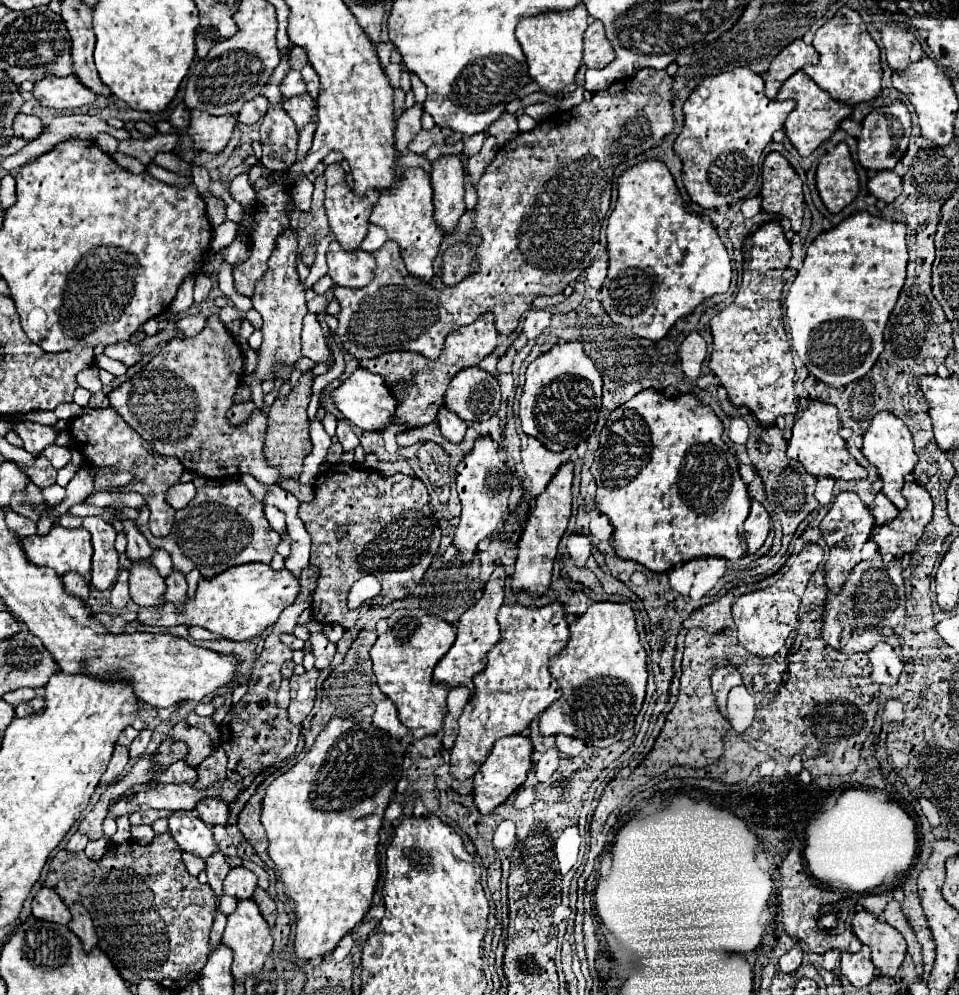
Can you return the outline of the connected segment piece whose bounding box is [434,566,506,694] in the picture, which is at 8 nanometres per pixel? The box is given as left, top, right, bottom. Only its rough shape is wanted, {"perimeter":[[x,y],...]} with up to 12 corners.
{"perimeter":[[498,566],[482,598],[460,616],[456,642],[434,682],[466,686],[500,640],[496,614],[506,572]]}

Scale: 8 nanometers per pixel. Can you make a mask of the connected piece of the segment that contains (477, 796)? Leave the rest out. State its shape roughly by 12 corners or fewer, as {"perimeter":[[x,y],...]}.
{"perimeter":[[506,736],[474,776],[474,804],[490,814],[526,780],[532,742]]}

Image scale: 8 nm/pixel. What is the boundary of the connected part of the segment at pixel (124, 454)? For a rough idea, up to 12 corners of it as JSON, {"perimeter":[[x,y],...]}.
{"perimeter":[[110,406],[70,422],[96,468],[136,474],[126,488],[150,508],[150,532],[166,536],[176,510],[166,490],[184,468],[154,454]]}

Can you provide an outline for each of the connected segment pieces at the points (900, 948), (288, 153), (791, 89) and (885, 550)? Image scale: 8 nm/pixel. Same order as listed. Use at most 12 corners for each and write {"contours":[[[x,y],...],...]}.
{"contours":[[[862,910],[852,932],[872,950],[882,976],[894,976],[906,954],[898,930]],[[270,108],[260,126],[262,164],[286,172],[296,162],[298,130]],[[802,70],[776,98],[796,108],[784,132],[800,156],[812,154],[852,112]],[[906,482],[908,500],[872,534],[880,554],[914,552],[932,518],[924,486]]]}

